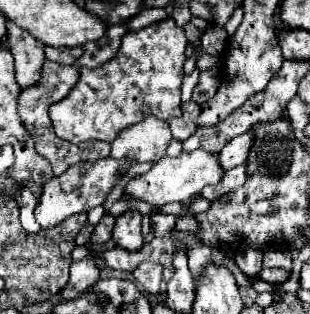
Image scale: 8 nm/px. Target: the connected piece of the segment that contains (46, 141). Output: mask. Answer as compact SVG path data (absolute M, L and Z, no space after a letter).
M45 59L43 63L43 69L41 69L41 77L35 85L31 87L25 87L21 89L21 95L19 95L19 111L21 111L21 119L23 119L23 125L27 127L27 131L31 133L33 141L35 141L35 149L51 161L53 165L53 175L61 175L61 171L65 171L67 167L71 165L77 165L81 161L91 161L93 155L103 155L103 151L99 153L99 147L97 143L93 145L87 145L87 147L77 147L77 145L69 145L69 147L59 147L57 145L57 135L53 133L53 125L51 125L51 119L47 115L47 107L53 103L53 101L59 101L63 99L73 87L75 83L79 81L79 71L75 67L63 67L59 63L53 63L49 59Z

